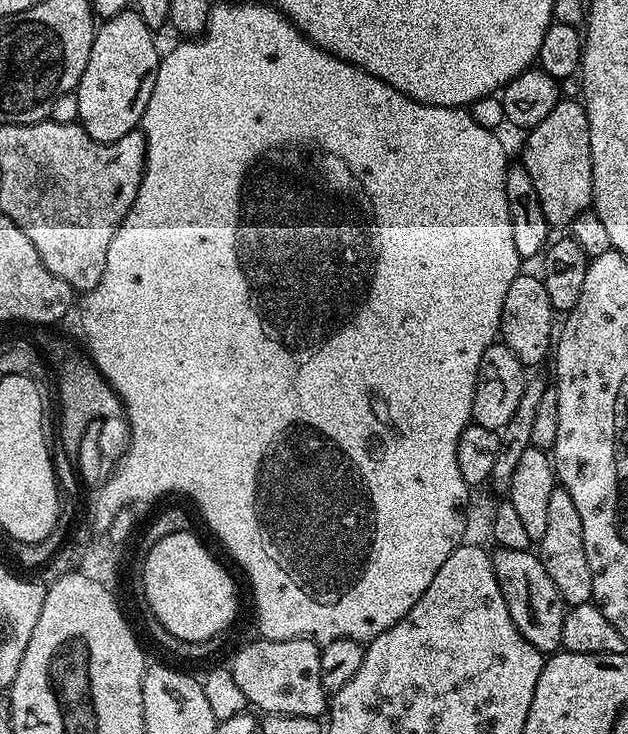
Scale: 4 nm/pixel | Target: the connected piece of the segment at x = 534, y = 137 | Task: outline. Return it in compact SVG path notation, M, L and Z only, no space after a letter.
M561 98L542 118L538 126L527 133L522 167L530 174L534 190L538 190L538 202L542 202L542 214L546 214L549 229L567 229L578 214L589 211L592 203L592 155L590 154L590 130L588 115L579 99Z

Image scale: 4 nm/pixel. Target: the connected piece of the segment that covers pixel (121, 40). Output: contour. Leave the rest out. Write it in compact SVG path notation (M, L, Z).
M125 10L117 16L107 17L97 27L94 46L90 46L90 62L86 62L86 70L82 70L82 78L74 91L78 98L78 122L86 130L86 134L90 134L90 138L94 138L99 144L118 142L118 138L126 138L126 134L141 127L150 94L154 94L154 82L162 59L161 49L156 49L156 40L152 36L155 36L153 29L142 22L135 10Z

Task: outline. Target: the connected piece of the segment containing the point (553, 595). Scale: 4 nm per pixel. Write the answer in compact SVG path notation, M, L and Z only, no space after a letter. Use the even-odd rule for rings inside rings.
M497 547L495 551L491 553L492 565L502 598L506 598L506 610L510 610L514 626L518 626L518 634L522 634L522 638L526 638L526 642L530 642L530 646L538 651L555 653L562 642L562 622L566 611L562 594L558 594L558 586L554 586L550 574L546 574L546 566L538 563L535 551L502 547Z

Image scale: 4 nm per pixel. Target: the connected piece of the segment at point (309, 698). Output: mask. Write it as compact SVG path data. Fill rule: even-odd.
M255 639L250 641L230 661L230 667L234 674L234 682L238 682L242 694L246 694L249 705L253 709L261 708L261 713L264 714L273 712L274 714L302 714L303 716L323 717L330 703L330 696L322 686L321 645L315 640Z

